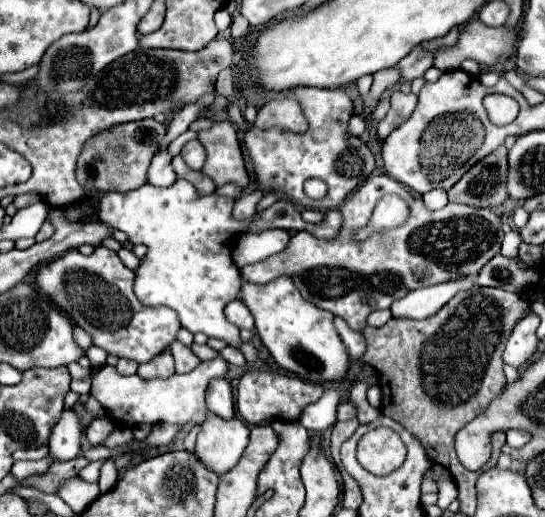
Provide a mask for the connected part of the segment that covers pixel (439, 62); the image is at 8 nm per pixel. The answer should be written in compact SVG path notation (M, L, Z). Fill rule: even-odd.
M473 18L461 28L459 40L453 46L437 48L435 66L443 70L457 70L465 58L473 58L483 66L491 66L499 60L501 54L509 56L513 52L515 40L515 30L489 28Z

